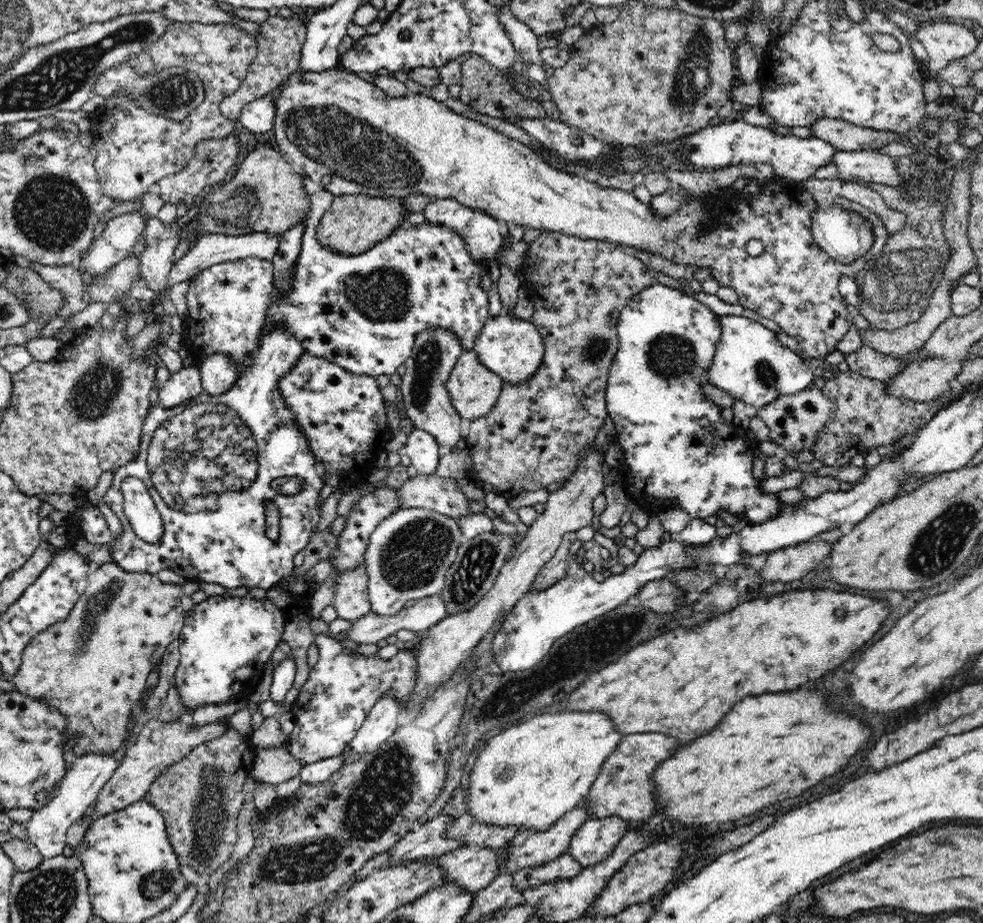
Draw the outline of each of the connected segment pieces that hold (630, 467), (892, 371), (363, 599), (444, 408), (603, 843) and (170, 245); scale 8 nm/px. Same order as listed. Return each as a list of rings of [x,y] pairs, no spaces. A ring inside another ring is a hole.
[[[654,282],[648,288],[638,293],[628,304],[621,310],[618,324],[617,335],[619,338],[619,347],[608,368],[608,378],[606,380],[605,402],[607,405],[608,416],[615,424],[616,442],[620,444],[622,450],[622,466],[626,468],[626,479],[624,489],[628,493],[629,500],[636,502],[636,505],[642,509],[648,516],[656,517],[671,509],[682,509],[693,519],[704,519],[708,516],[716,516],[720,518],[722,514],[730,513],[738,516],[740,520],[746,520],[750,525],[761,525],[766,521],[775,519],[785,511],[784,502],[780,501],[777,493],[764,492],[760,488],[760,483],[774,476],[782,476],[788,474],[789,469],[782,462],[782,454],[780,452],[770,454],[764,458],[764,476],[758,480],[753,473],[754,451],[758,441],[748,436],[748,429],[736,426],[733,421],[725,420],[722,416],[724,408],[716,406],[711,399],[704,394],[703,386],[710,383],[708,380],[709,368],[714,360],[717,344],[721,339],[720,316],[718,316],[706,305],[700,303],[690,295],[683,291],[666,287],[660,283]]]
[[[863,344],[858,350],[844,354],[843,361],[846,362],[850,371],[884,383],[892,376],[896,376],[900,372],[900,368],[909,360],[882,355]]]
[[[365,560],[358,566],[341,571],[341,576],[335,587],[333,608],[343,620],[356,621],[371,612]]]
[[[444,329],[419,332],[413,342],[411,355],[404,363],[406,372],[401,377],[402,383],[398,389],[399,400],[404,404],[407,418],[414,428],[430,433],[439,446],[447,446],[449,450],[455,450],[458,442],[466,438],[463,436],[463,428],[467,421],[454,409],[446,388],[450,373],[462,353],[454,333]]]
[[[616,816],[588,818],[574,832],[563,854],[574,857],[582,868],[598,864],[612,854],[612,850],[625,835],[627,826],[627,820]]]
[[[157,218],[148,221],[145,227],[146,245],[141,258],[142,276],[145,285],[159,294],[168,289],[180,227],[176,220],[163,224]]]

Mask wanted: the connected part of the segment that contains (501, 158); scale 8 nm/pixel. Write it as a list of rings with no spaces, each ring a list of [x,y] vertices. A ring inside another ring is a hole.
[[[334,67],[330,68],[330,70],[320,70],[320,72],[310,72],[309,70],[301,72],[301,70],[296,70],[296,72],[288,74],[286,80],[282,80],[282,82],[276,86],[276,89],[273,91],[273,98],[273,131],[276,136],[278,148],[280,148],[280,151],[288,158],[290,163],[302,168],[305,175],[310,177],[312,182],[320,184],[323,190],[330,192],[333,196],[367,195],[370,197],[405,199],[411,194],[430,194],[433,199],[456,199],[458,203],[466,207],[487,212],[494,218],[499,219],[504,227],[508,224],[512,227],[522,224],[522,226],[528,226],[529,229],[541,228],[552,232],[562,232],[570,236],[579,236],[580,238],[597,239],[600,241],[608,241],[609,243],[622,244],[624,247],[630,247],[632,249],[638,248],[638,250],[644,250],[652,254],[661,254],[664,258],[672,260],[672,262],[690,264],[690,266],[694,266],[694,268],[698,270],[710,266],[710,268],[712,268],[712,277],[719,282],[719,286],[730,286],[730,288],[734,288],[738,296],[739,304],[744,306],[744,308],[755,310],[760,316],[764,316],[764,318],[774,320],[788,336],[792,336],[792,338],[800,344],[800,348],[802,348],[802,358],[822,358],[822,356],[826,356],[826,354],[837,350],[836,344],[838,344],[842,336],[848,332],[848,328],[852,326],[853,319],[852,314],[846,311],[846,306],[844,305],[845,298],[838,292],[838,278],[842,275],[854,278],[855,273],[862,271],[867,262],[882,250],[890,235],[884,228],[882,219],[880,219],[875,212],[872,212],[870,209],[852,200],[837,197],[834,200],[834,204],[844,207],[848,211],[856,211],[862,219],[866,219],[871,235],[868,236],[866,254],[862,254],[860,259],[854,260],[851,264],[842,264],[832,260],[830,255],[818,246],[818,243],[814,240],[811,229],[811,214],[818,209],[818,203],[816,203],[816,200],[800,185],[800,182],[789,181],[784,178],[774,179],[773,181],[768,181],[767,183],[759,185],[761,188],[759,192],[751,191],[747,194],[737,193],[728,194],[727,196],[722,194],[722,196],[720,196],[720,202],[713,202],[712,199],[714,195],[708,198],[698,197],[694,202],[690,202],[688,206],[680,208],[680,210],[676,211],[673,215],[665,219],[660,219],[660,217],[654,215],[654,211],[651,210],[649,204],[643,204],[640,200],[637,200],[632,193],[612,189],[611,187],[601,188],[596,183],[584,179],[584,177],[571,176],[566,172],[561,172],[553,168],[550,164],[547,164],[539,154],[535,154],[530,147],[524,146],[524,144],[516,142],[516,140],[512,140],[512,138],[508,138],[508,136],[504,136],[504,134],[500,134],[500,132],[496,132],[496,130],[492,128],[488,128],[488,126],[484,126],[484,124],[479,124],[477,121],[449,110],[444,102],[438,102],[436,99],[426,97],[420,93],[403,97],[388,96],[382,89],[378,88],[374,82],[369,83],[366,79],[358,76],[357,73],[349,72],[344,68]],[[712,218],[722,220],[724,223],[722,227],[710,233],[710,231],[704,227],[704,223],[708,222],[708,220],[712,220]],[[752,238],[762,240],[765,246],[765,252],[760,256],[756,256],[756,258],[749,256],[748,253],[746,253],[746,249],[744,249],[744,246],[748,244],[748,240],[752,240]]]

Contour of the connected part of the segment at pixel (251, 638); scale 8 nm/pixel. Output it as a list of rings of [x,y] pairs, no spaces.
[[[225,594],[210,596],[188,610],[178,639],[182,656],[175,673],[175,684],[178,687],[179,699],[184,710],[170,723],[184,721],[186,714],[192,713],[197,708],[226,704],[255,690],[257,684],[261,682],[261,674],[265,665],[271,660],[276,648],[283,642],[284,629],[288,624],[289,616],[292,615],[279,608],[269,597],[254,599],[248,594],[241,597],[230,597]]]

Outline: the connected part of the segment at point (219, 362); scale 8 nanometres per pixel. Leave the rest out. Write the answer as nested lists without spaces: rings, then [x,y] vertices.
[[[214,352],[202,359],[198,368],[201,374],[203,390],[208,394],[222,394],[233,388],[234,381],[242,372],[242,364],[227,354]]]

